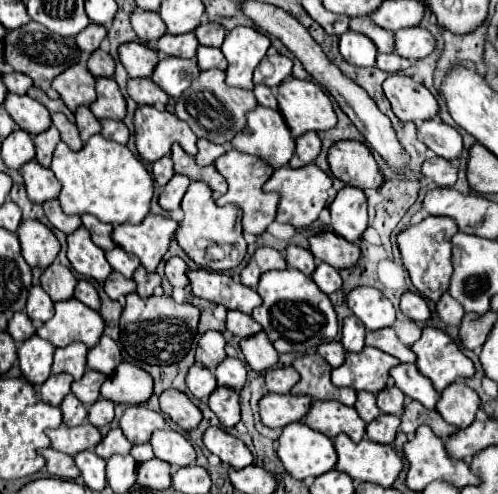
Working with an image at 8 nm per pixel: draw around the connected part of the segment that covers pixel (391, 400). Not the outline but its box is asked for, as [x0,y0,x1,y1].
[377,386,403,414]

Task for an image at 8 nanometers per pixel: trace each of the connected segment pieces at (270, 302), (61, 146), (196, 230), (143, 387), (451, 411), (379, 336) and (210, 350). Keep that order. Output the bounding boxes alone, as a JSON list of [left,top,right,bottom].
[[253,268,339,354],[51,134,153,224],[175,182,247,270],[101,362,153,404],[437,382,479,428],[365,326,415,362],[197,332,225,370]]

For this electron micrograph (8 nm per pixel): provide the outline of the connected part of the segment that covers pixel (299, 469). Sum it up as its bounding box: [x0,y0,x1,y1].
[279,422,337,478]

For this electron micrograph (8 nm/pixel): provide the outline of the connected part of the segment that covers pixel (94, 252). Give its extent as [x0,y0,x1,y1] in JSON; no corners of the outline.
[67,228,111,284]

